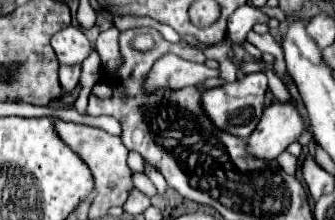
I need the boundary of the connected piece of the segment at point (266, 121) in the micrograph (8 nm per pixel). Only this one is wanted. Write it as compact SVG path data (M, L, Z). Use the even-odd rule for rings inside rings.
M275 101L265 109L257 129L247 139L247 151L259 159L277 159L309 127L311 121L299 113L295 101Z

